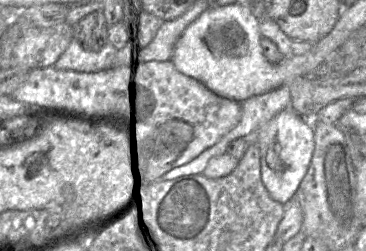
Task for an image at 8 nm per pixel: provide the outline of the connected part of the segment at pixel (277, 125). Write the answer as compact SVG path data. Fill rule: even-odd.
M290 108L283 109L259 127L253 134L261 153L262 181L278 202L285 204L294 197L311 163L315 150L312 117L299 115Z

